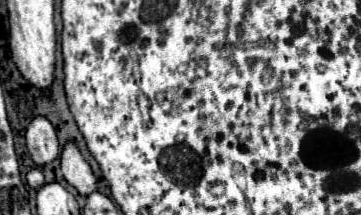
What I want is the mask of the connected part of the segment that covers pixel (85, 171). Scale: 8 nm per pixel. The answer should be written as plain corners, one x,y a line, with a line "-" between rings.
67,141
63,145
59,161
61,161
61,173
65,181
73,185
79,195
89,197
99,189
99,179
95,177
91,165
85,161
85,157
81,155
81,151
73,141

